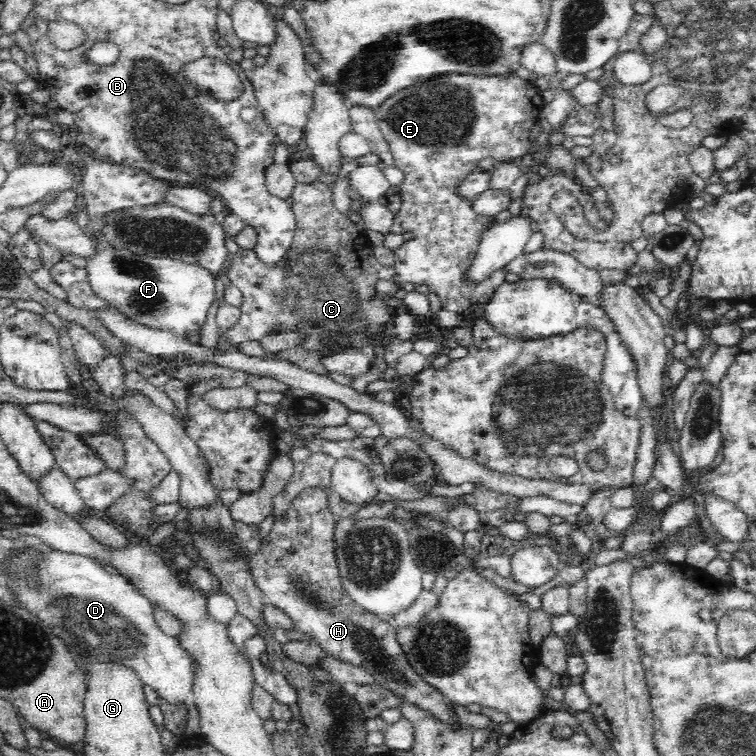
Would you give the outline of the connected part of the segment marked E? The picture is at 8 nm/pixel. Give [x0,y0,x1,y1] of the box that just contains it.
[374,72,545,315]

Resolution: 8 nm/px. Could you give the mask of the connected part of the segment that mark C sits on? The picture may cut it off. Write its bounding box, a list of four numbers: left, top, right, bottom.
[223,82,399,362]

